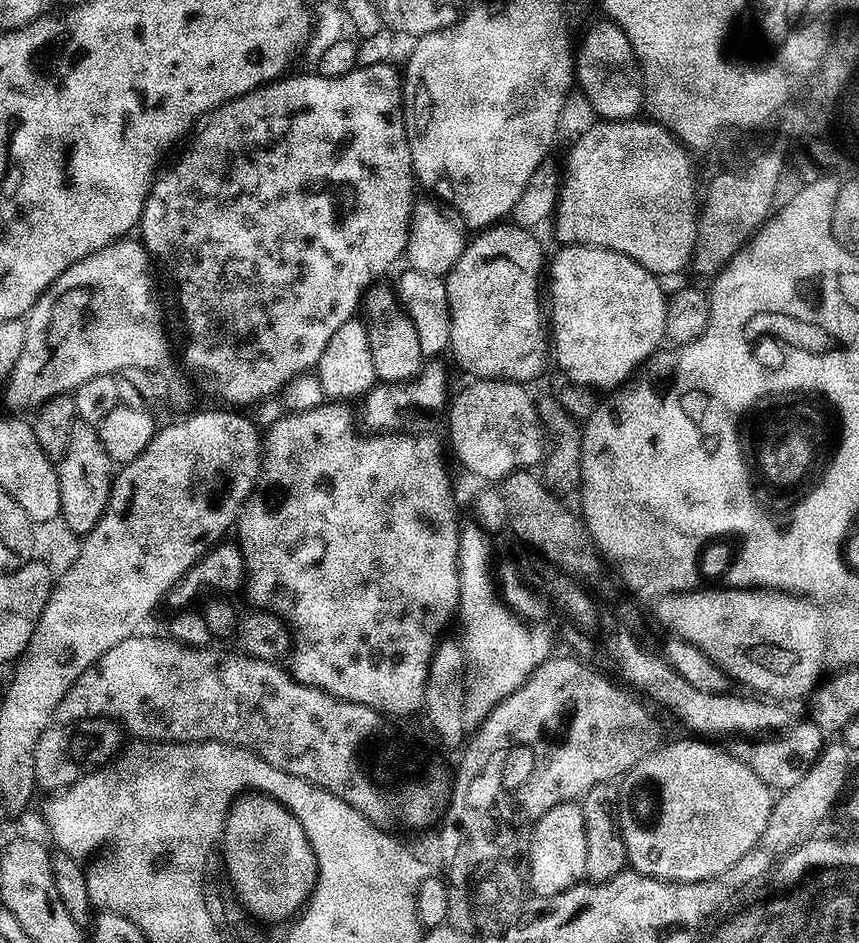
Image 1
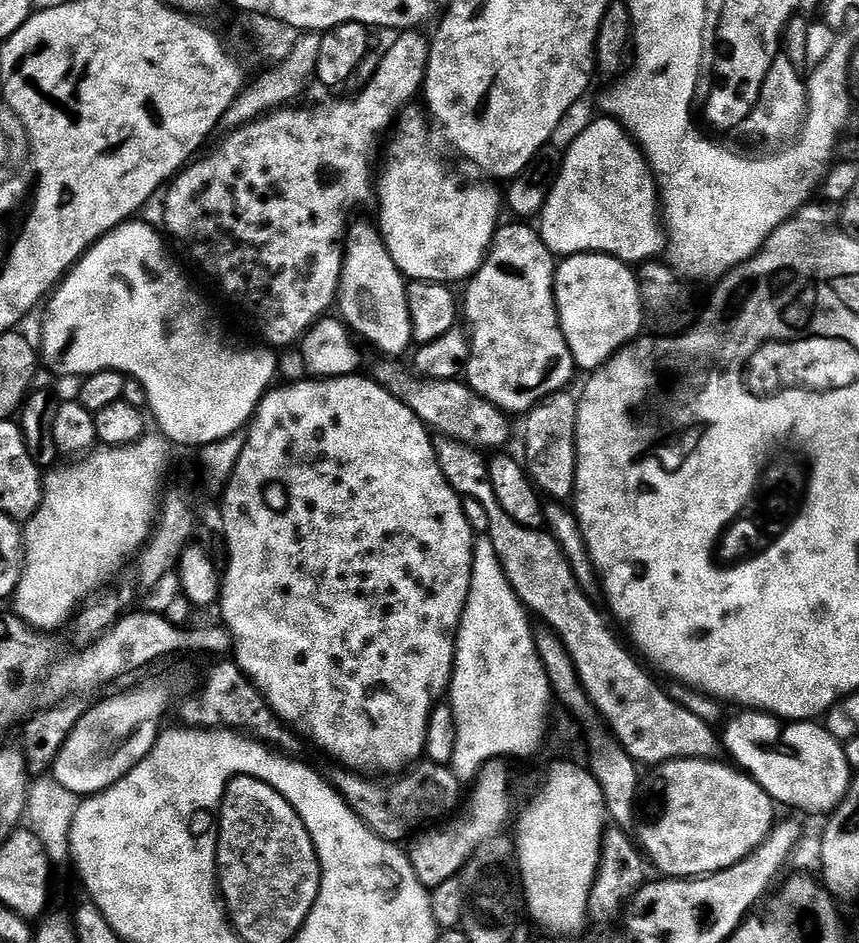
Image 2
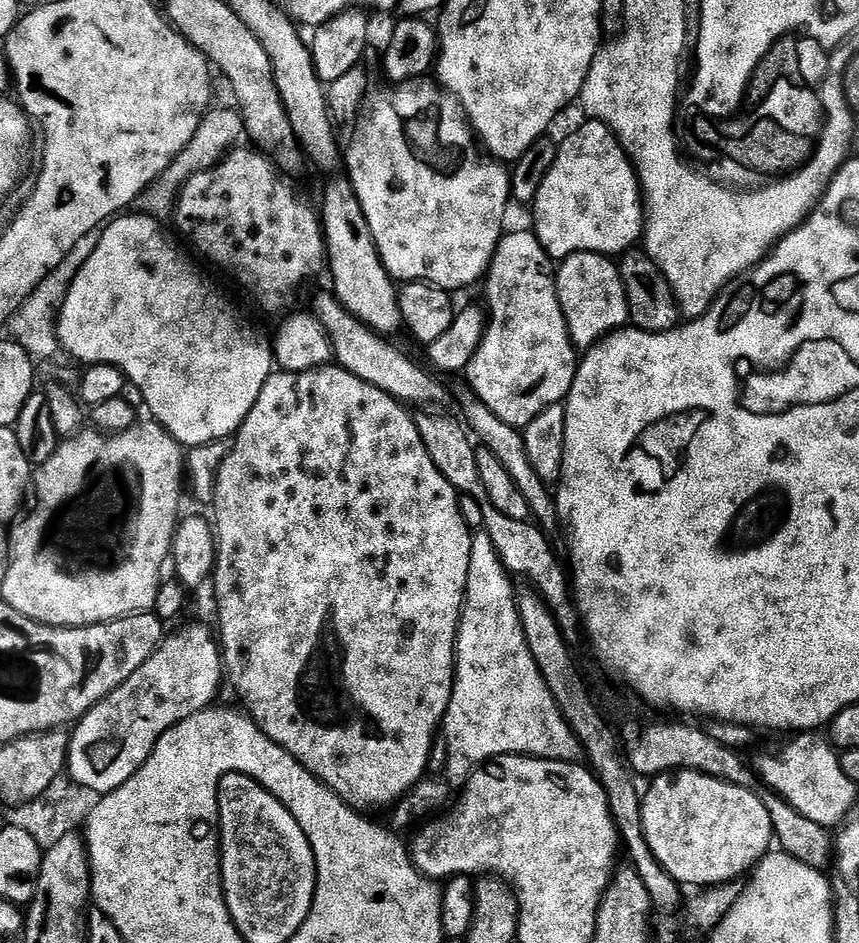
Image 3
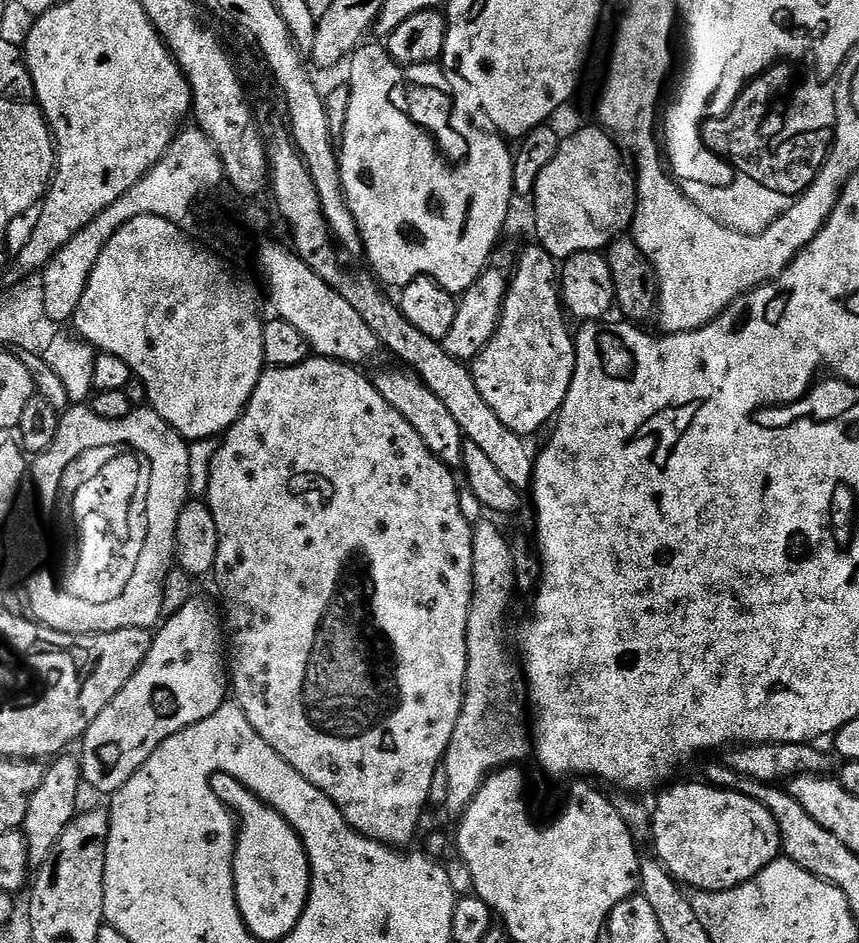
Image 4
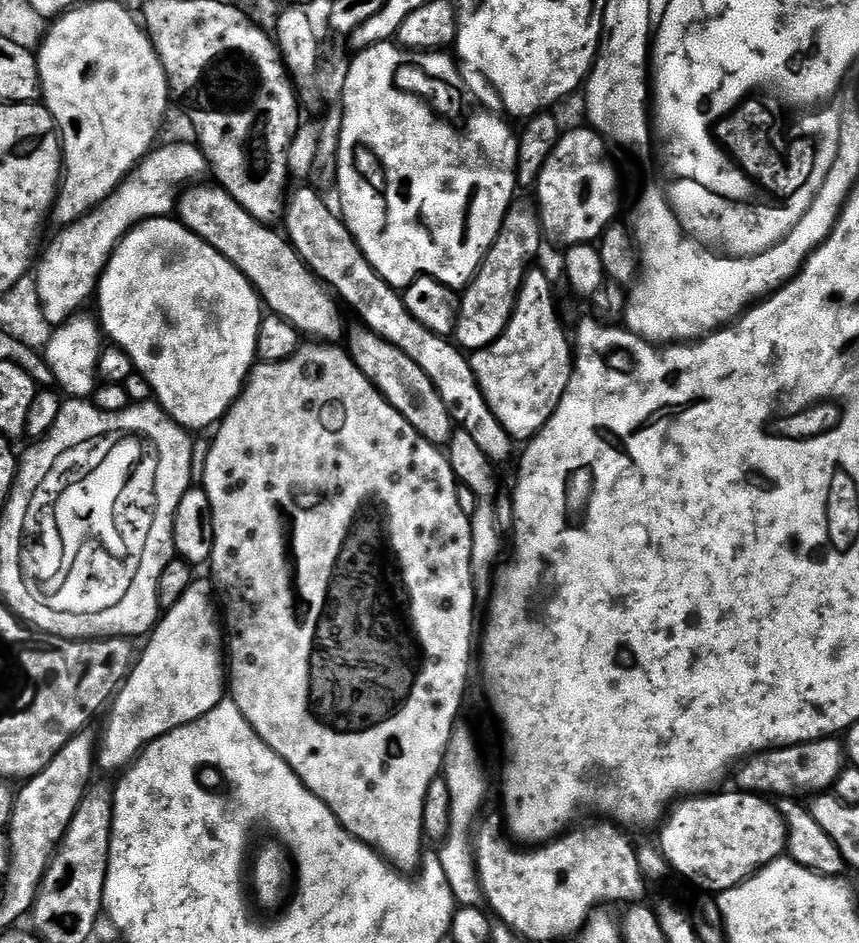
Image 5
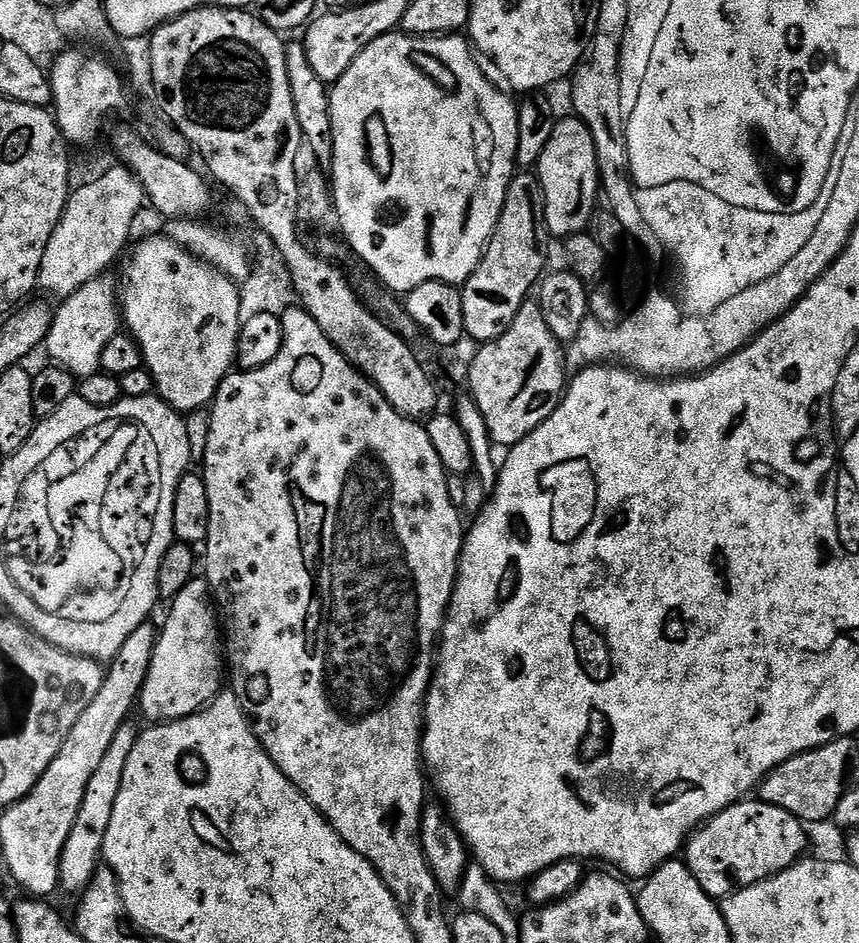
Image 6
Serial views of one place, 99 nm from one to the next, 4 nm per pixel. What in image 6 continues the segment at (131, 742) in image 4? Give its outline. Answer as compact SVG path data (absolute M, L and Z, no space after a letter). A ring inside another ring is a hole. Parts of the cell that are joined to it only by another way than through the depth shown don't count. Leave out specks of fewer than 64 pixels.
M191 579L185 588L173 597L170 607L172 609L164 620L164 628L162 624L156 637L152 661L138 699L138 712L140 710L148 722L167 722L193 716L207 704L211 704L222 691L222 628L218 623L218 612L214 607L207 579Z

